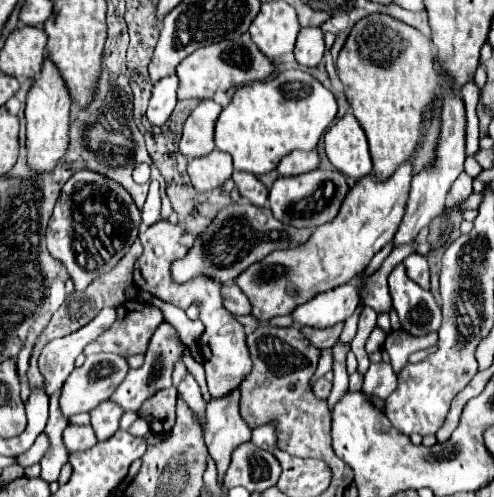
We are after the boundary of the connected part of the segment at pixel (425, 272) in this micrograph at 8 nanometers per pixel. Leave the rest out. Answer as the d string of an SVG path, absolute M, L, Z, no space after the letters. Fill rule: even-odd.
M411 254L409 258L403 260L403 264L405 264L407 274L411 276L411 280L415 280L423 288L429 288L429 264L423 256Z

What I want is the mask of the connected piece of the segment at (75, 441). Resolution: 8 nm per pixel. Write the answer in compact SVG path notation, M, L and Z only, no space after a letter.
M69 424L63 432L63 442L69 452L75 452L75 450L93 448L97 444L97 438L95 438L95 432L89 424L85 424L85 426Z

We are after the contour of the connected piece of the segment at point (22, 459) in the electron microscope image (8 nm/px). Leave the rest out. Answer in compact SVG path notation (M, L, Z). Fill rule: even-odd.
M39 434L37 440L35 440L35 444L31 446L31 450L27 450L27 452L21 454L21 456L17 456L17 462L19 462L21 466L31 466L31 464L35 464L35 462L39 462L39 460L43 458L43 454L47 452L47 448L49 448L47 436L45 436L45 434Z

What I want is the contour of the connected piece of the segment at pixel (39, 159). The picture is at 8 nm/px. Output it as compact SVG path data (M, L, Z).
M45 58L41 74L35 78L29 94L27 94L27 106L25 106L25 120L27 120L27 166L31 174L43 174L51 172L55 164L65 156L67 144L69 144L69 108L71 108L71 96L67 88L63 86L63 78L59 76L57 68L51 64L51 60Z

